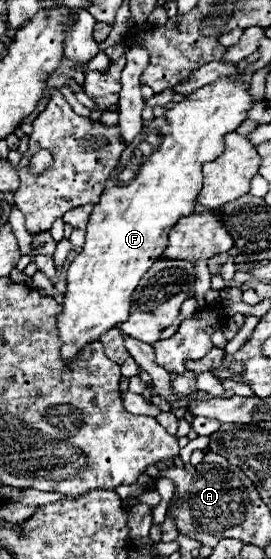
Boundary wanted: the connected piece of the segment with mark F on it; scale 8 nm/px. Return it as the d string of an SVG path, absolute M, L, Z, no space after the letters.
M239 74L235 78L223 76L191 92L163 116L145 124L137 140L123 150L91 214L87 242L67 270L63 312L57 318L63 340L61 356L65 360L75 358L81 346L97 340L119 322L125 322L131 294L143 274L167 248L169 230L179 218L195 210L197 194L203 186L201 166L219 158L225 148L223 136L235 132L247 120L247 112L255 104L249 88L251 84L245 84Z

